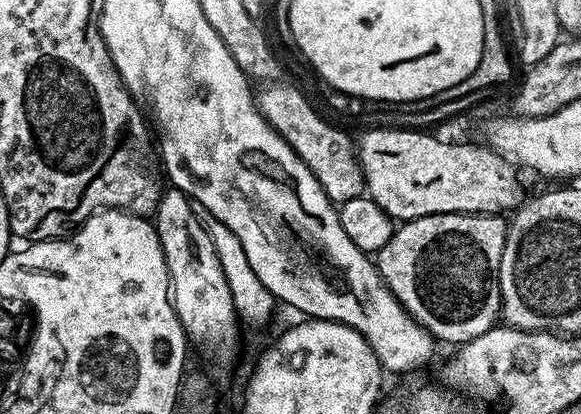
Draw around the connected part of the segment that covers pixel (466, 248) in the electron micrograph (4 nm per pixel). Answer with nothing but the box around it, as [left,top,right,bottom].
[374,214,508,343]

